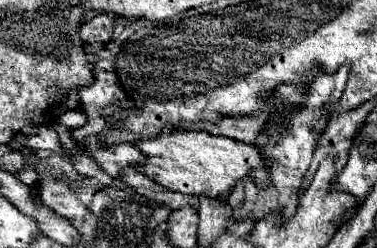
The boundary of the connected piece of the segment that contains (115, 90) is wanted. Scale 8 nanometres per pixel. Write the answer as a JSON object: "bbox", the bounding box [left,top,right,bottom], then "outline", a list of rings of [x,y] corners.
{"bbox":[71,61,127,142],"outline":[[[97,61],[93,67],[95,81],[81,89],[81,103],[85,113],[89,115],[87,123],[81,128],[75,128],[71,132],[72,139],[82,142],[87,136],[99,134],[105,127],[105,119],[101,117],[103,107],[109,103],[127,99],[125,89],[119,83],[117,69],[113,61]]]}

